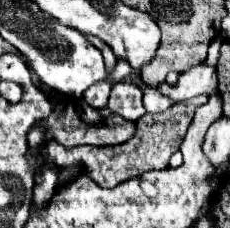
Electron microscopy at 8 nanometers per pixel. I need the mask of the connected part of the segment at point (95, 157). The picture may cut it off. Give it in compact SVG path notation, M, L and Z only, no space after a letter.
M200 95L200 97L194 97L190 101L174 103L170 109L162 111L160 115L146 113L142 119L138 119L134 137L122 145L114 145L114 147L82 145L82 147L66 149L66 147L50 141L44 145L44 159L46 159L46 163L56 163L62 169L82 165L82 173L88 175L90 179L94 179L100 187L116 187L118 183L122 183L130 177L138 177L138 175L152 171L152 169L168 167L168 159L172 157L172 153L176 153L180 149L180 143L182 143L186 129L194 117L196 107L204 105L206 99L208 97Z

